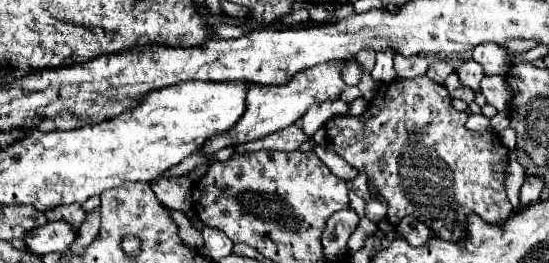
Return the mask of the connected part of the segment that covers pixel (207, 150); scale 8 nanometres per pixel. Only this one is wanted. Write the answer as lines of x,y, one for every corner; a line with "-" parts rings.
346,62
318,64
312,68
306,68
306,70
298,72
294,78
290,78
290,82
280,84
280,86
276,84
270,88
262,88
260,84
248,84
246,86
246,110
244,110
242,118
236,122
234,128
208,138
206,144
202,144
202,148
198,152
202,156
210,156
230,144
242,144
242,142
264,138
268,134
274,134
278,130
284,130
284,128
296,124
312,104
326,102
326,100
338,100
342,94
342,88
346,88
346,84
340,78
340,70
344,64

